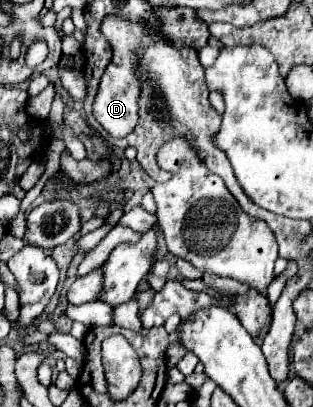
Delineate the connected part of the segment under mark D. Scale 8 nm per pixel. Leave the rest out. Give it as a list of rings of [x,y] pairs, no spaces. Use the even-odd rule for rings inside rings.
[[[107,16],[101,24],[101,32],[113,46],[113,60],[111,60],[111,68],[105,68],[97,96],[93,100],[93,116],[111,136],[123,138],[137,124],[137,96],[139,96],[137,68],[139,68],[139,64],[137,64],[135,50],[139,48],[143,28],[139,24],[121,20],[119,16]]]

